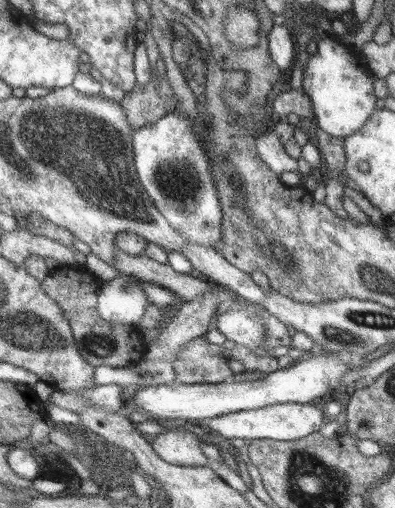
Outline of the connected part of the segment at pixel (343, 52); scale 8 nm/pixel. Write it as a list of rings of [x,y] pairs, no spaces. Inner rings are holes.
[[[336,36],[319,40],[317,52],[308,58],[303,72],[302,88],[309,96],[314,112],[314,120],[320,129],[331,136],[344,138],[357,133],[375,110],[372,72],[367,72],[365,64],[355,56],[355,52],[339,44]]]

